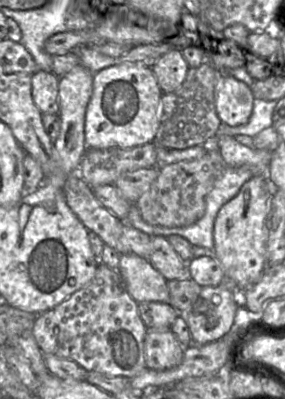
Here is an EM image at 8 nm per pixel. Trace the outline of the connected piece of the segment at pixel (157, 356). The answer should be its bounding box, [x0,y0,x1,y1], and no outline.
[144,328,184,370]

